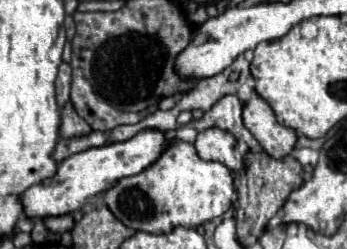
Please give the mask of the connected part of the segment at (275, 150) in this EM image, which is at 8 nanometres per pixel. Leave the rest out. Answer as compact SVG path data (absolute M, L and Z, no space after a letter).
M252 91L250 99L244 103L242 119L248 131L256 137L256 141L264 147L270 157L282 159L292 153L296 143L296 131L282 127L276 121L270 105L256 91Z

